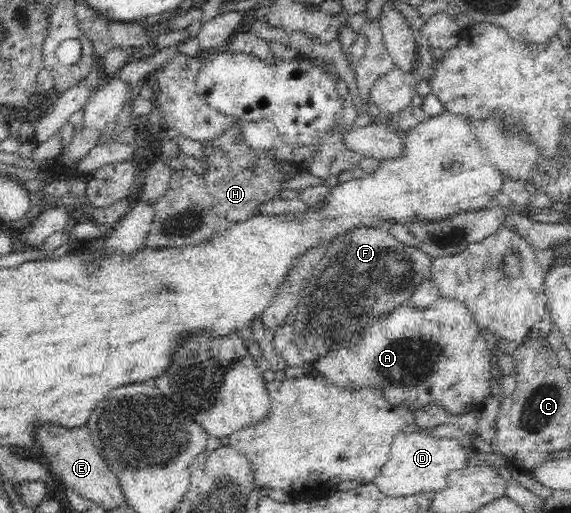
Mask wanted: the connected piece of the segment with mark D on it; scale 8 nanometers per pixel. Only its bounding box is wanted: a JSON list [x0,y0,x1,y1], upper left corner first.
[372,433,475,497]

